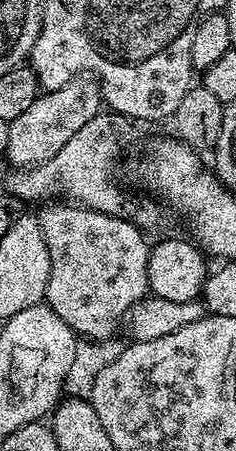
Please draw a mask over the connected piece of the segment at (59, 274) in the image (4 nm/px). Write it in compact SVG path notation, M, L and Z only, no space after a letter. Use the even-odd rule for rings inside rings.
M55 200L50 204L42 207L43 211L38 211L39 227L45 236L45 248L49 248L49 280L47 281L47 293L45 295L45 303L49 308L61 317L69 328L78 335L80 339L92 338L93 341L99 342L102 338L111 338L118 332L119 326L124 325L125 319L130 315L131 310L137 303L145 297L148 297L149 287L147 285L147 265L149 264L149 256L151 255L151 246L146 242L144 231L138 226L128 222L125 218L114 218L108 214L102 214L96 210L91 210L87 206L72 204L66 200Z

